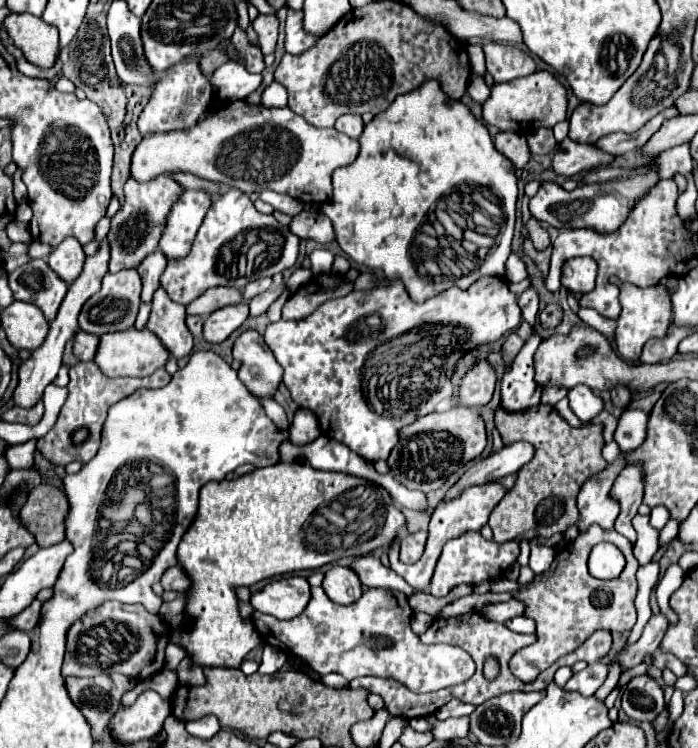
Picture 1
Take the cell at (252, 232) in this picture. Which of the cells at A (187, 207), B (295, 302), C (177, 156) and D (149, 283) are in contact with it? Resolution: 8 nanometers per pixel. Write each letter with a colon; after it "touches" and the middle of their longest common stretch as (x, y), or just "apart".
A: touches (195, 234)
B: apart
C: touches (243, 192)
D: touches (163, 272)

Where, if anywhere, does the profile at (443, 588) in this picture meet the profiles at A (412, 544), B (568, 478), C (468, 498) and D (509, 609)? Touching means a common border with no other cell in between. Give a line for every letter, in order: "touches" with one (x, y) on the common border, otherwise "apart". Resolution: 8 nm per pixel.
A: apart
B: touches (502, 542)
C: touches (441, 552)
D: apart

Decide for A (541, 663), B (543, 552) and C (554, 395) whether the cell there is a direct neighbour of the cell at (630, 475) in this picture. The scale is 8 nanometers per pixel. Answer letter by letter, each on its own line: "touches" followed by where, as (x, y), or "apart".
A: touches (624, 537)
B: apart
C: apart

